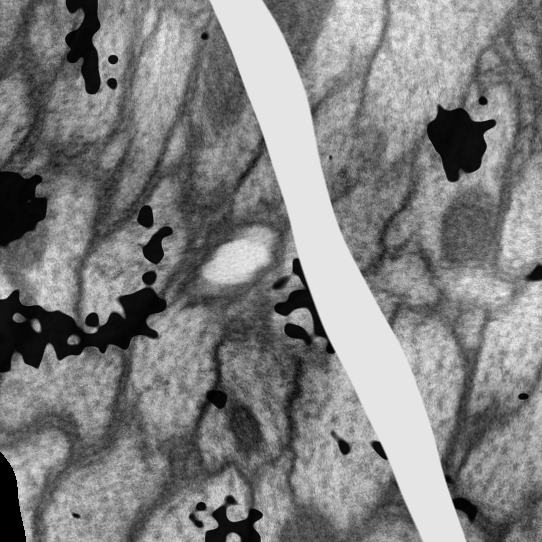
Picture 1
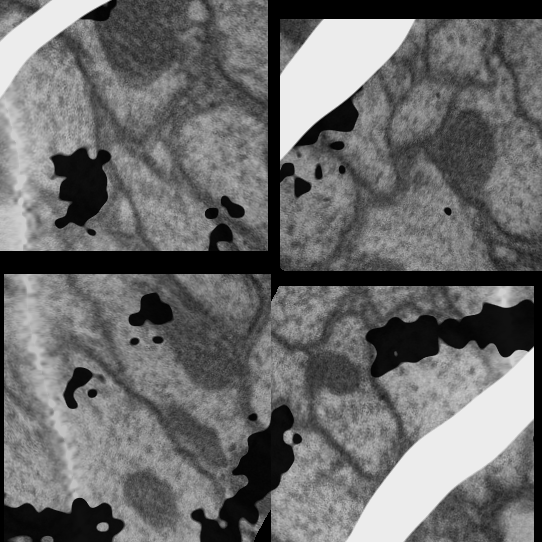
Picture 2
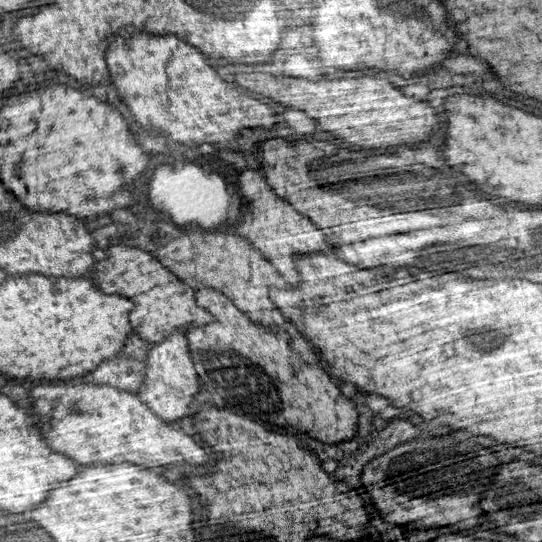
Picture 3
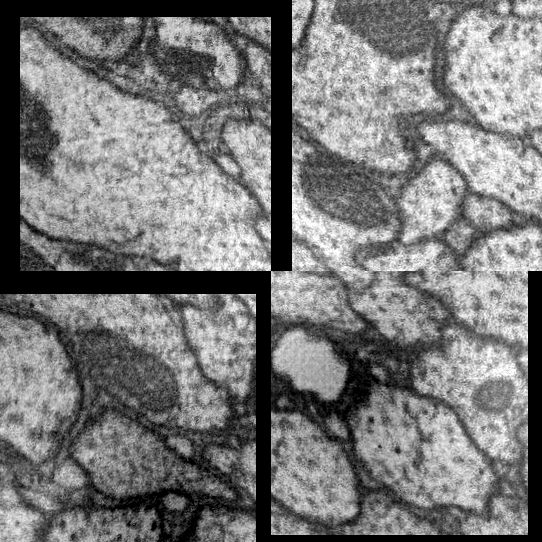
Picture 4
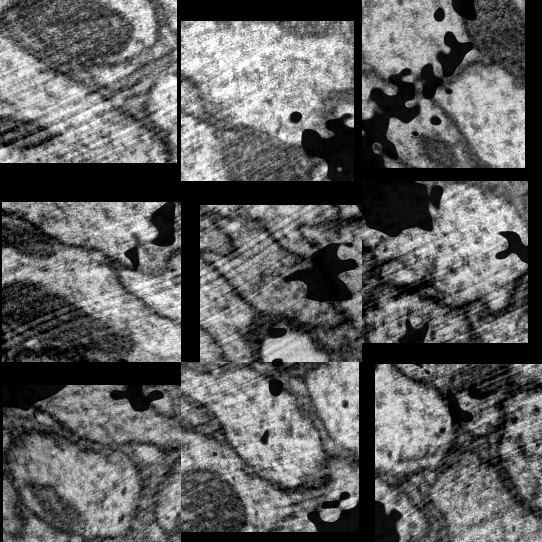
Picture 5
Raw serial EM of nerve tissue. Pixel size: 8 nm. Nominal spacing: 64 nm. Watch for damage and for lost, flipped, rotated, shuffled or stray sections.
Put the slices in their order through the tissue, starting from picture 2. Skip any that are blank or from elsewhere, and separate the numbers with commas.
2, 5, 3, 1, 4

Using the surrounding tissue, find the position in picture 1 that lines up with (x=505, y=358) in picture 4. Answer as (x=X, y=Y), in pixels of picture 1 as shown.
(x=281, y=441)

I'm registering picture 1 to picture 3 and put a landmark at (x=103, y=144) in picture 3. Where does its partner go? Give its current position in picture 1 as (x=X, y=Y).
(x=166, y=322)

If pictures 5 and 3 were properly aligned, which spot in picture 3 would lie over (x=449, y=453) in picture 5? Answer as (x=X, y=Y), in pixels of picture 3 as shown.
(x=7, y=126)

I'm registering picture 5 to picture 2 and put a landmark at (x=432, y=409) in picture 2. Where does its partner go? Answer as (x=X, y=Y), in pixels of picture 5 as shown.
(x=354, y=377)

